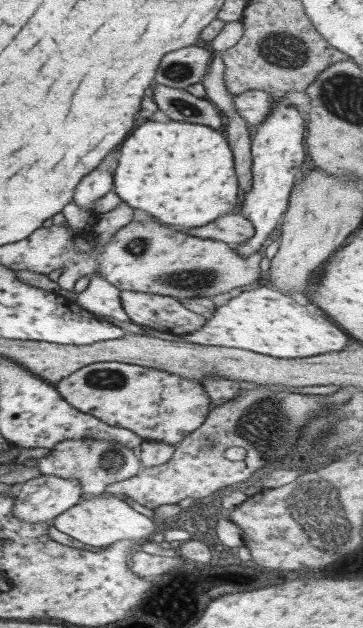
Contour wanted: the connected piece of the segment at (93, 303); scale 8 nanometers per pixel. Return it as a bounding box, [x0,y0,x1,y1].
[75,273,134,323]

